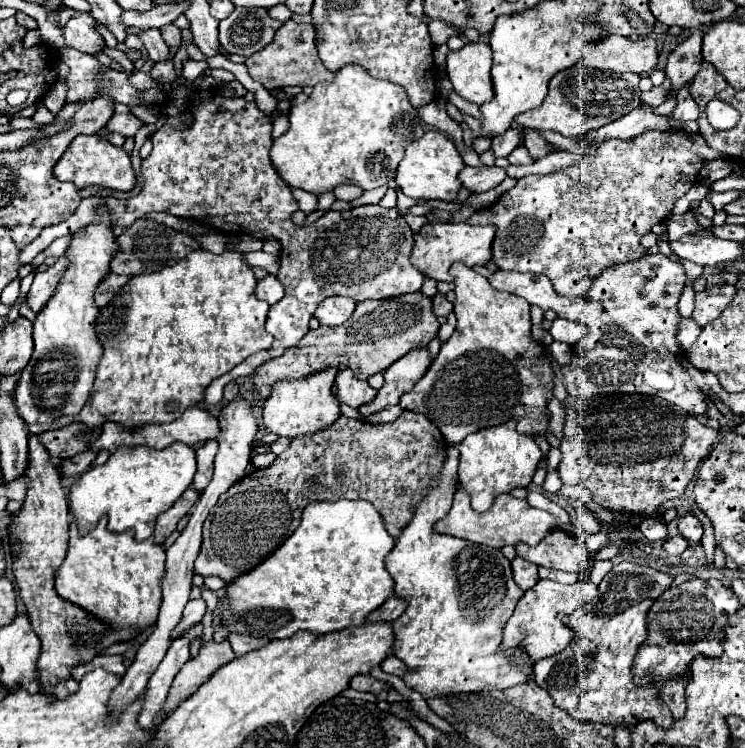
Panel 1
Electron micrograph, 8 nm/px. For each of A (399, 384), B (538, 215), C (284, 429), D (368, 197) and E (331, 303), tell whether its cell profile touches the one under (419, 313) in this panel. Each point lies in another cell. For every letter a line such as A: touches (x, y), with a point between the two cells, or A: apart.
A: touches (405, 355)
B: apart
C: touches (299, 379)
D: apart
E: touches (342, 322)

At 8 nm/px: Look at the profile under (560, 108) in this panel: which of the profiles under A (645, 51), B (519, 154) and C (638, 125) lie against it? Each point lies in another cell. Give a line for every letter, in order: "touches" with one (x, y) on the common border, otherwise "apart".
A: touches (610, 71)
B: apart
C: touches (610, 122)

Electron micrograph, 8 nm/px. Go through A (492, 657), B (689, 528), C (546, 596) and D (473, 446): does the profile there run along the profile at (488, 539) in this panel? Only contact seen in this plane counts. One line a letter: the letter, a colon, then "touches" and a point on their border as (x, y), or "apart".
A: touches (456, 536)
B: apart
C: apart
D: touches (470, 499)

